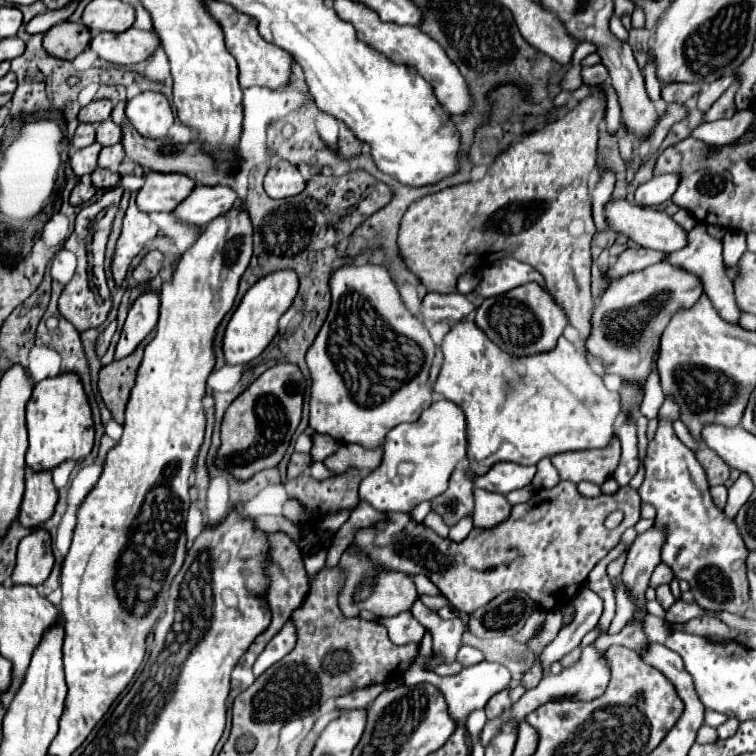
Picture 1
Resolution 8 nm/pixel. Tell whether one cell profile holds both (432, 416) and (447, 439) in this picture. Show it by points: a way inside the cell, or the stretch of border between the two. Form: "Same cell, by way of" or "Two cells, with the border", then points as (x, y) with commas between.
Same cell, by way of (444, 422)

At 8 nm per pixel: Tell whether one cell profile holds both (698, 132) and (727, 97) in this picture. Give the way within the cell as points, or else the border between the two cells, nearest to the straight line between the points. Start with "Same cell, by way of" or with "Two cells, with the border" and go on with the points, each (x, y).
Two cells, with the border (704, 121), (711, 122), (719, 119), (731, 118), (739, 110), (739, 108)

